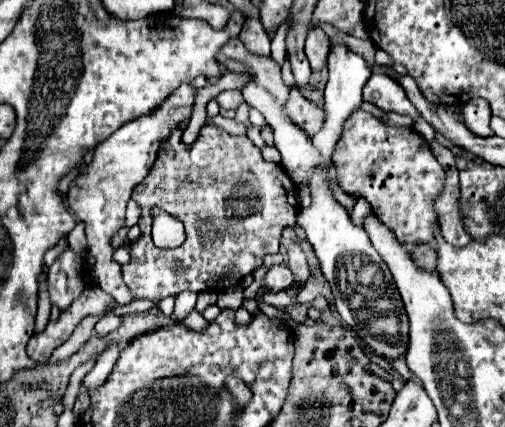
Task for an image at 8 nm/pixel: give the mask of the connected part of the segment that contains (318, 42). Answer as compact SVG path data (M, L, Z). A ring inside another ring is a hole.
M314 28L314 32L308 34L306 40L306 50L308 50L308 60L312 66L312 72L320 72L328 64L328 54L330 54L330 38L324 34L322 28Z

